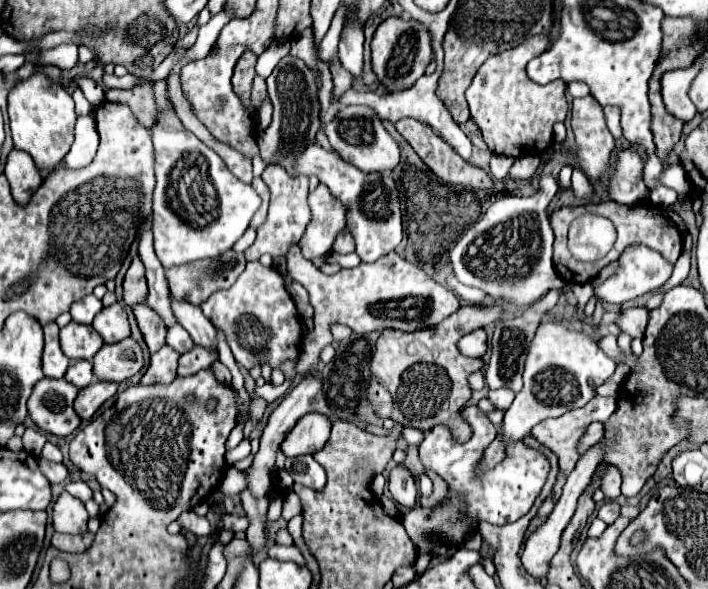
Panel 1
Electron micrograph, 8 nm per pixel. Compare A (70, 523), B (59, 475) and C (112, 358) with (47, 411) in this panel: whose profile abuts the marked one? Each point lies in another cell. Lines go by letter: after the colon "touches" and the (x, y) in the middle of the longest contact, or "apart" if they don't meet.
A: apart
B: apart
C: apart

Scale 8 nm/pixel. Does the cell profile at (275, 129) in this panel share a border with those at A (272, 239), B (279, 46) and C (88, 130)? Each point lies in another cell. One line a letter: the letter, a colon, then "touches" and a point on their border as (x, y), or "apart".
A: touches (284, 169)
B: touches (276, 64)
C: apart

